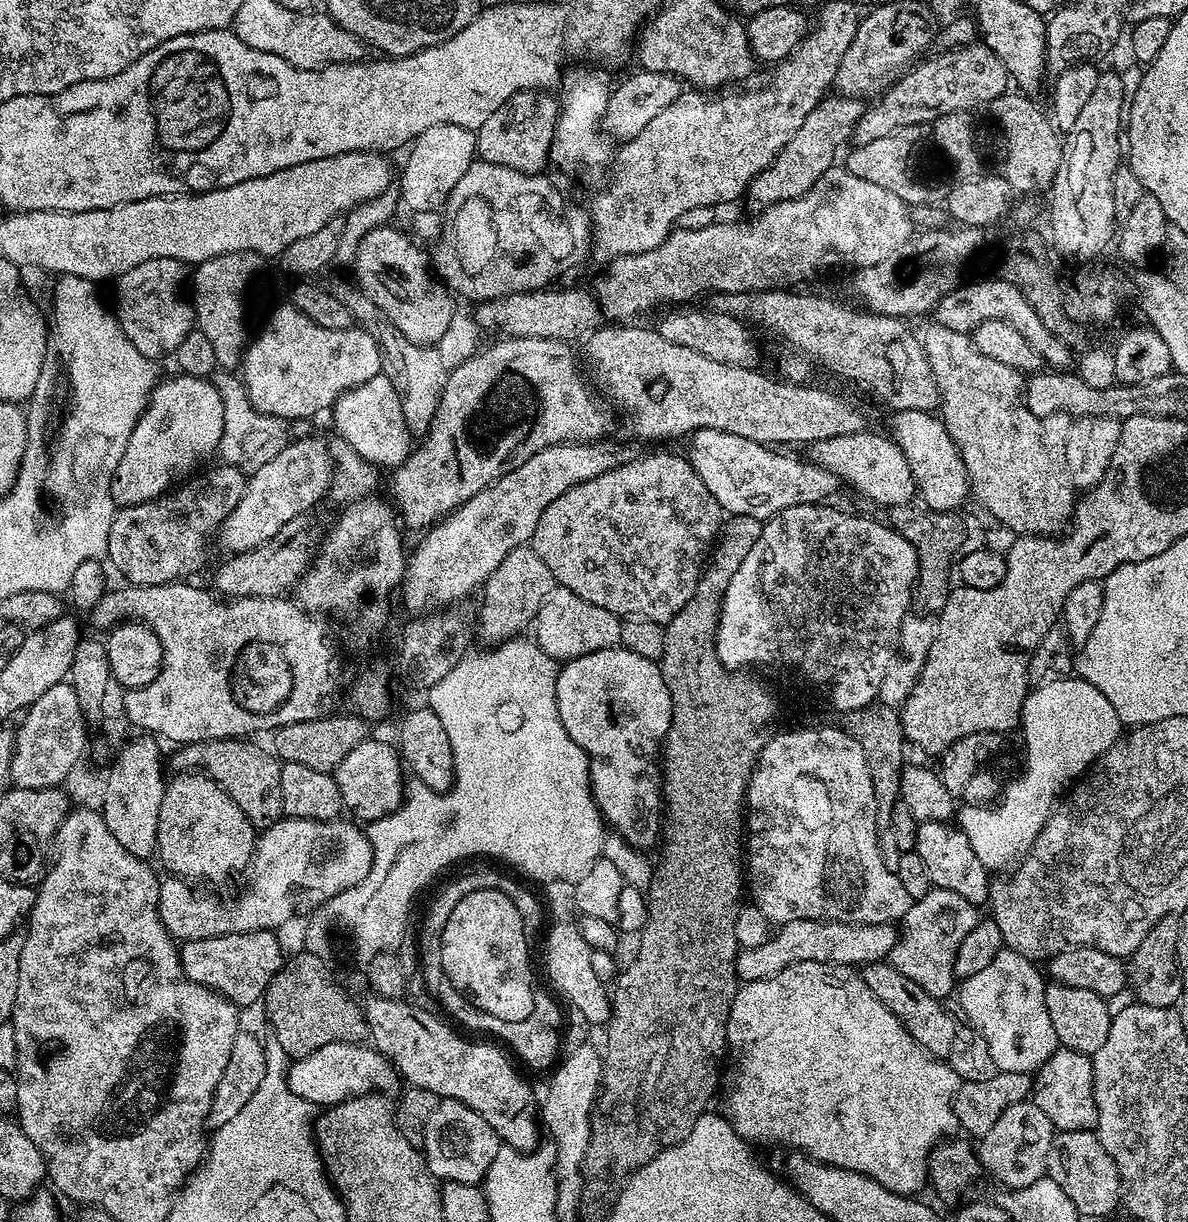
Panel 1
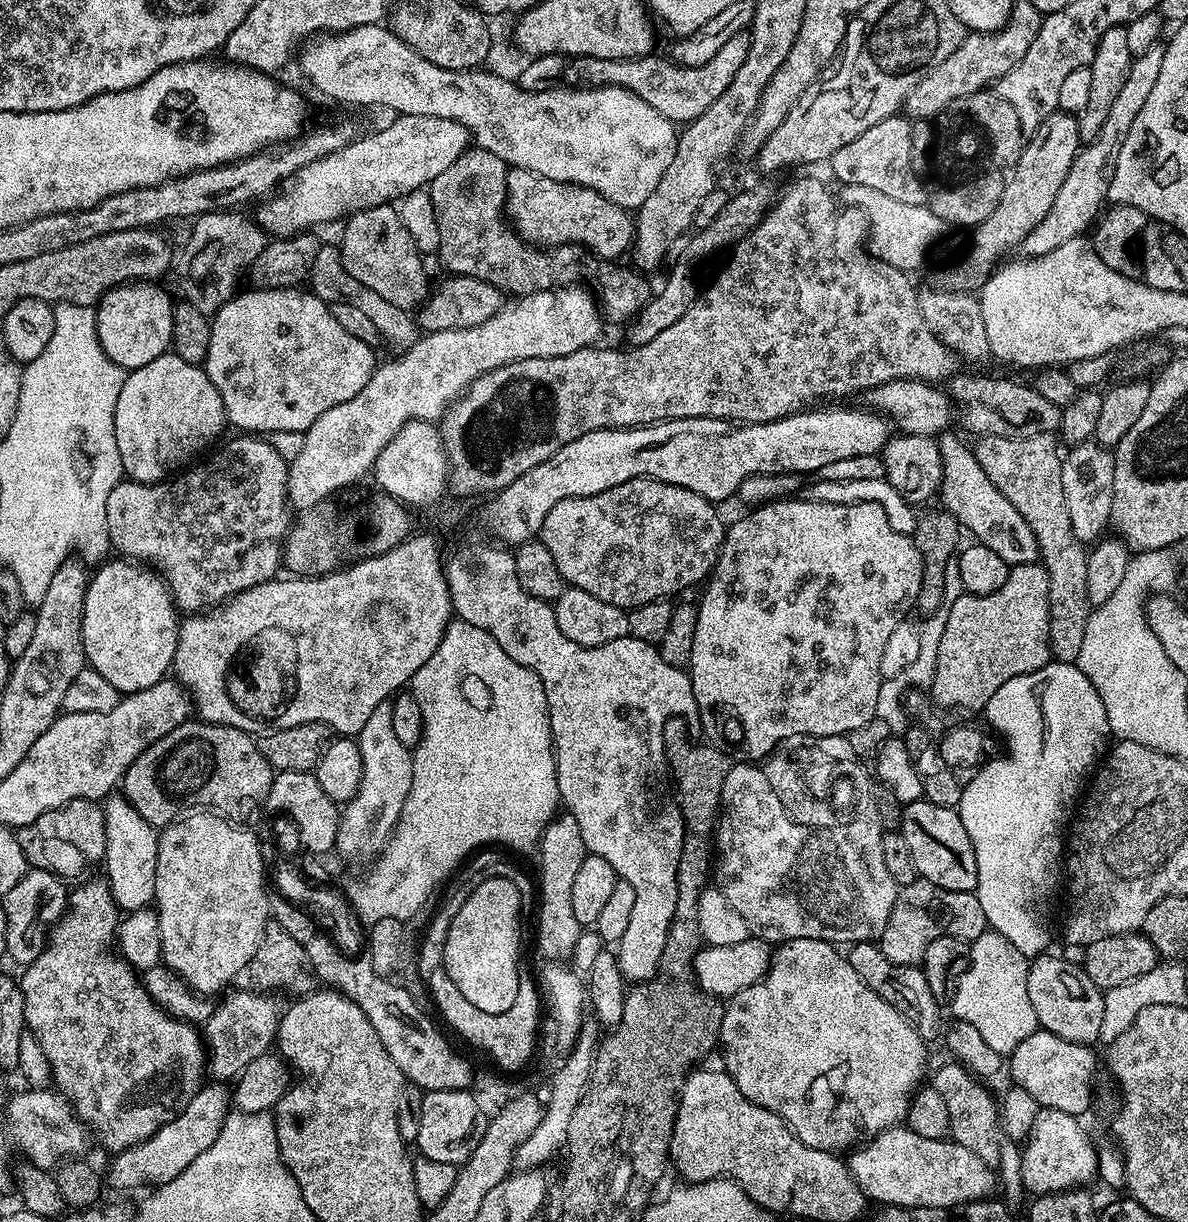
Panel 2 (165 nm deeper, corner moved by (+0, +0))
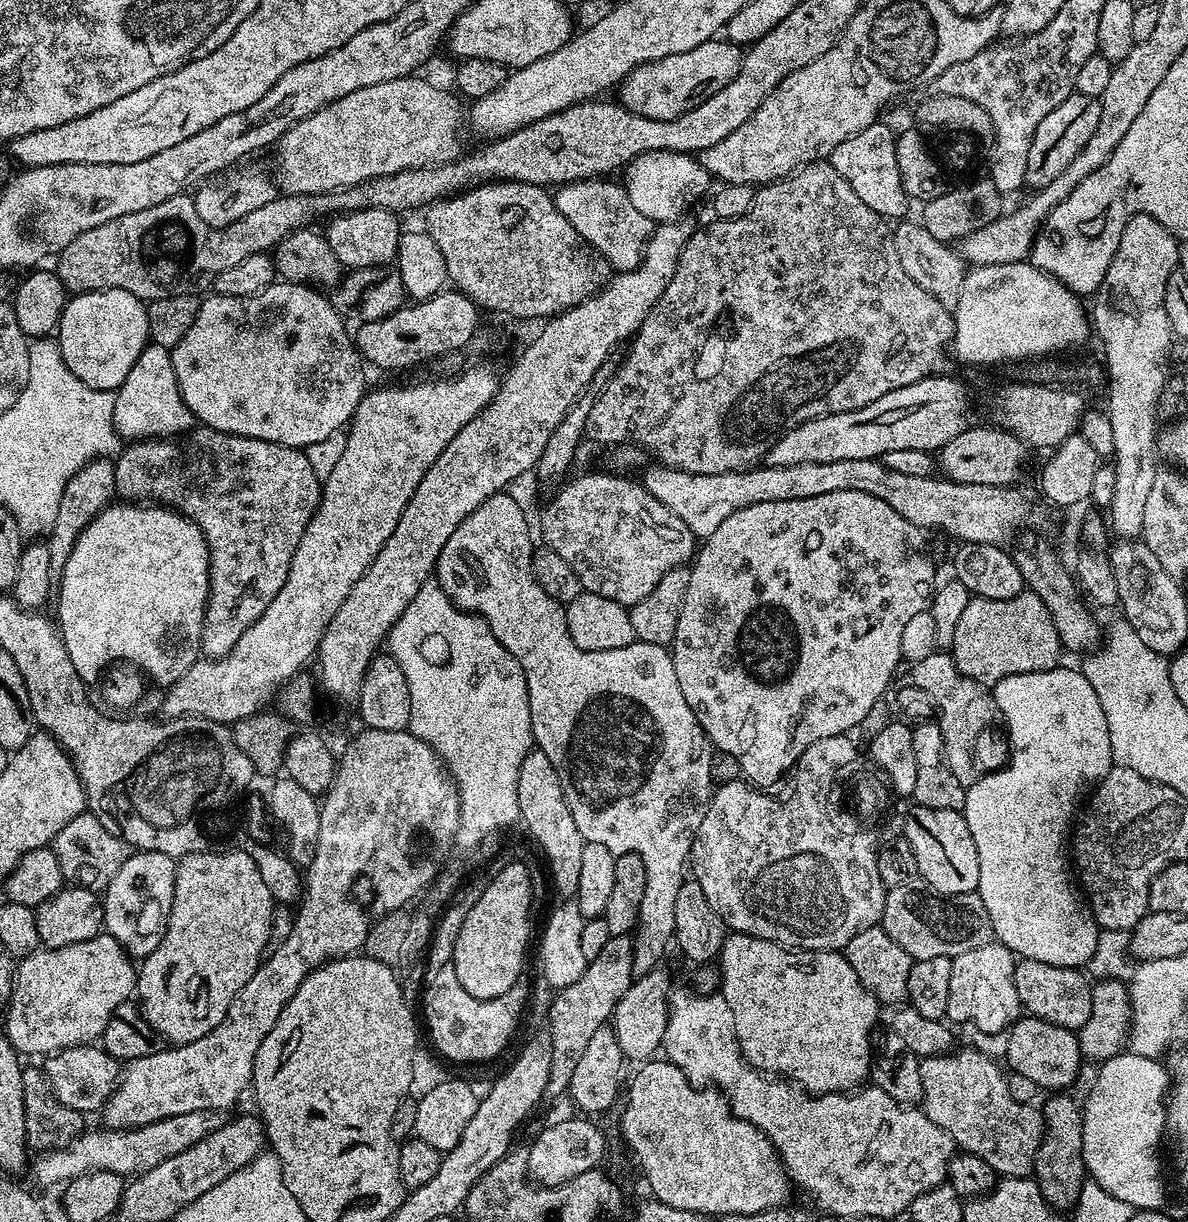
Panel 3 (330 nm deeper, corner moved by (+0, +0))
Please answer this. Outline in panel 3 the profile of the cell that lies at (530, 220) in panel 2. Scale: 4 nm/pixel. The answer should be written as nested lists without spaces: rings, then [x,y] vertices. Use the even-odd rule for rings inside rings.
[[[593,178],[562,184],[555,189],[554,199],[557,210],[568,219],[570,226],[574,226],[574,230],[578,230],[578,234],[582,234],[587,244],[597,248],[612,263],[616,272],[629,272],[638,266],[644,253],[644,244],[652,237],[654,224],[635,208],[634,202],[630,202],[627,188],[619,183],[611,184],[610,181],[608,178]]]

